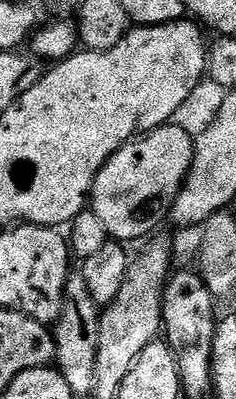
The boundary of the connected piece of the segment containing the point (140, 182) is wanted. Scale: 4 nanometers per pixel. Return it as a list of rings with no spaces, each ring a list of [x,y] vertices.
[[[164,125],[155,128],[154,131],[140,135],[125,144],[120,151],[109,157],[107,164],[97,173],[95,183],[91,186],[89,196],[89,210],[97,213],[105,225],[108,236],[112,240],[124,245],[131,245],[134,239],[146,240],[150,231],[155,231],[171,214],[171,206],[177,197],[177,193],[183,188],[187,180],[189,169],[193,165],[193,153],[195,152],[195,140],[192,132],[187,132],[183,127],[176,125]]]

